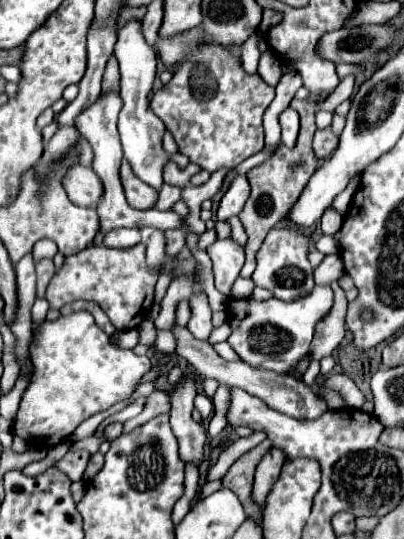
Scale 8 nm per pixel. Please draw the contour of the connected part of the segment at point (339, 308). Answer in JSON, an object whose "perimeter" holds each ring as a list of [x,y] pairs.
{"perimeter":[[[338,282],[330,284],[334,290],[334,306],[332,310],[326,314],[326,318],[322,318],[322,322],[318,322],[316,332],[314,332],[314,340],[310,346],[310,358],[320,360],[322,356],[330,356],[338,344],[342,342],[346,328],[344,328],[344,318],[346,318],[346,296],[344,290],[340,288]]]}

